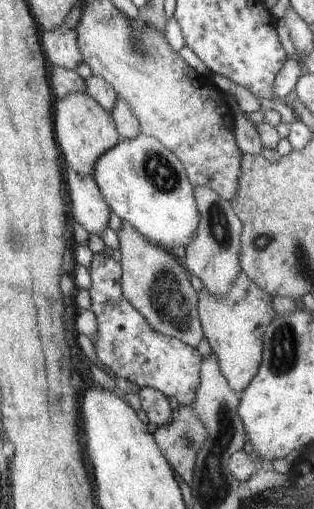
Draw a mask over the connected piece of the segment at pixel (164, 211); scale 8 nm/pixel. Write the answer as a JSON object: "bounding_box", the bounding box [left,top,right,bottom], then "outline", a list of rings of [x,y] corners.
{"bounding_box":[92,133,200,253],"outline":[[[141,133],[132,140],[122,139],[115,147],[97,159],[92,176],[110,210],[123,222],[130,223],[137,231],[140,231],[141,235],[144,235],[151,243],[174,253],[175,245],[187,245],[196,234],[200,215],[195,201],[194,187],[180,159],[153,136]]]}

